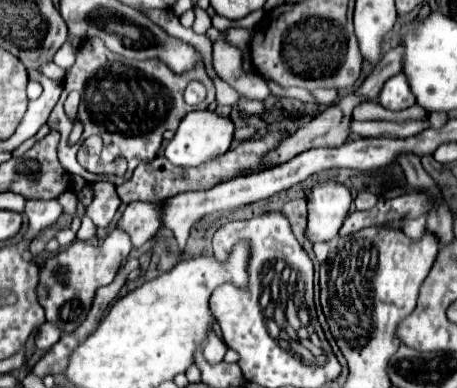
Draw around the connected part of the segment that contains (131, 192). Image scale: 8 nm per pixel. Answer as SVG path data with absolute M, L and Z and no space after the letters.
M269 133L267 137L263 139L251 139L251 141L241 141L237 145L237 149L229 149L225 155L221 155L219 159L213 159L213 161L207 161L203 165L197 165L197 167L177 167L173 163L169 163L163 155L155 157L153 161L149 163L141 163L133 177L123 183L121 187L117 187L117 195L123 203L131 203L131 201L163 201L163 199L169 199L173 195L179 195L179 193L185 193L185 191L199 191L199 189L207 189L207 187L213 187L215 183L221 183L225 179L231 179L239 173L239 169L247 167L249 173L255 173L259 171L259 163L261 163L261 157L271 149L275 147L275 143L279 143L279 139L283 139L285 133Z

